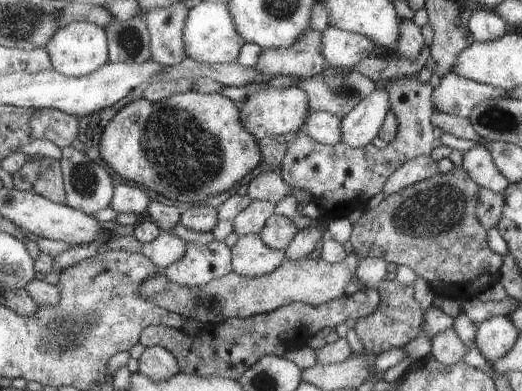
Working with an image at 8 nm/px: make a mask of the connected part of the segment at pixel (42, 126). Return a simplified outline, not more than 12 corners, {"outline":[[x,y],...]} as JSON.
{"outline":[[53,108],[35,109],[33,140],[71,146],[81,117]]}

